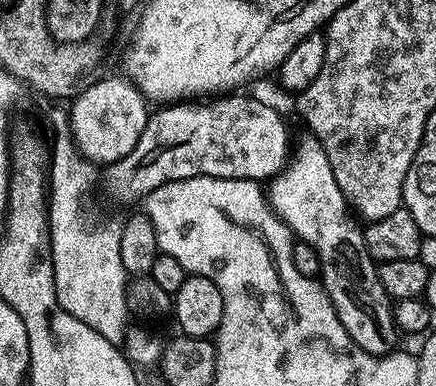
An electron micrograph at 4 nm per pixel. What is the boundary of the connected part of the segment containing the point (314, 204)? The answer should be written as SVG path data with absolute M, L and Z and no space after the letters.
M303 132L299 143L296 146L294 143L289 161L278 174L270 179L269 185L271 185L269 205L274 210L276 218L280 218L287 225L288 230L298 241L315 249L323 293L329 296L345 332L349 332L351 341L370 354L392 353L396 349L395 334L397 335L392 299L388 297L379 279L375 259L369 256L365 248L363 230L361 226L358 226L360 223L353 217L341 188L337 188L337 180L333 180L333 168L329 168L329 156L325 156L325 148L321 148L314 134Z

